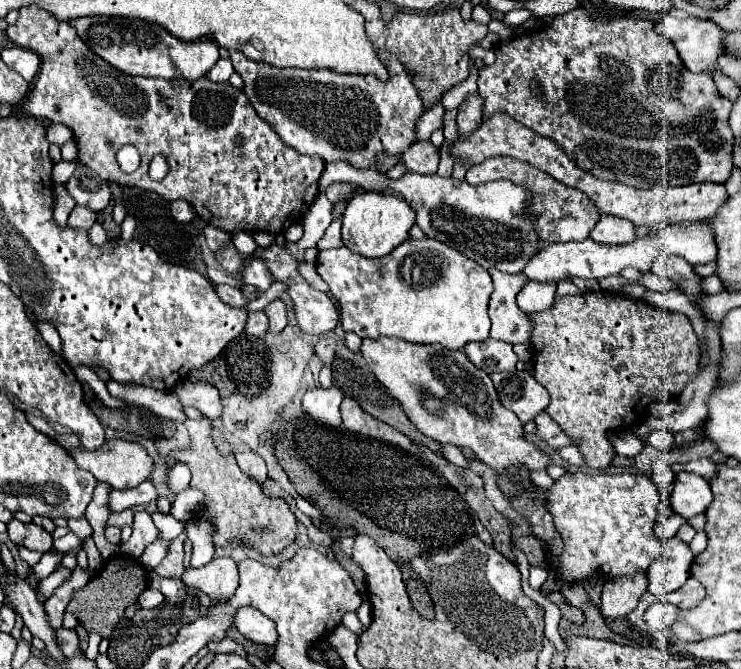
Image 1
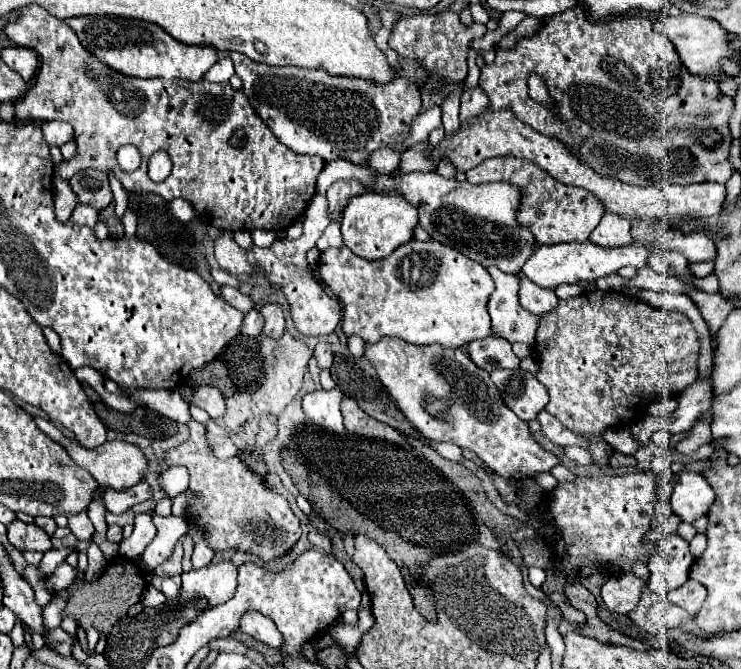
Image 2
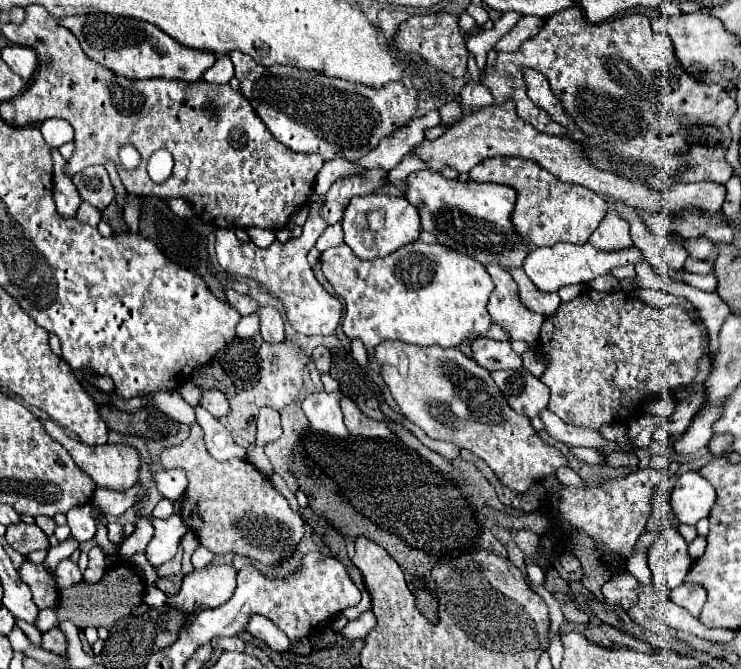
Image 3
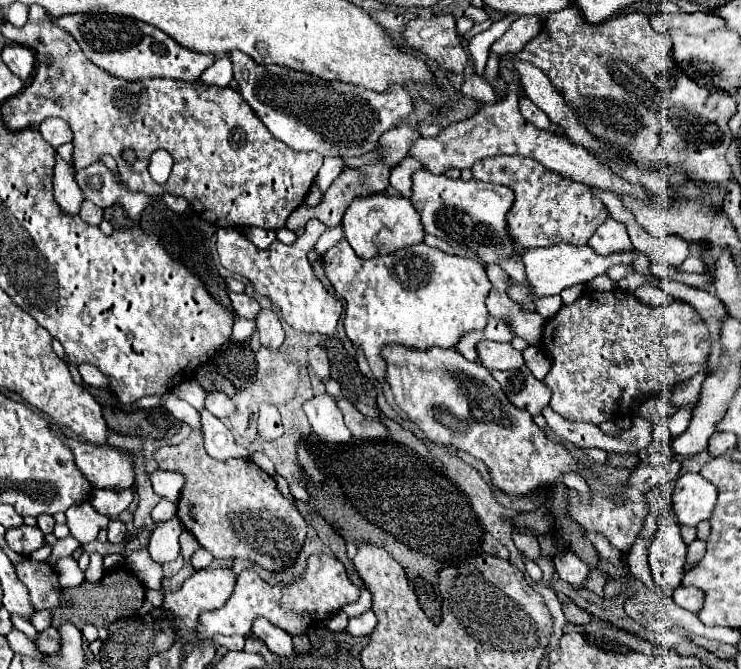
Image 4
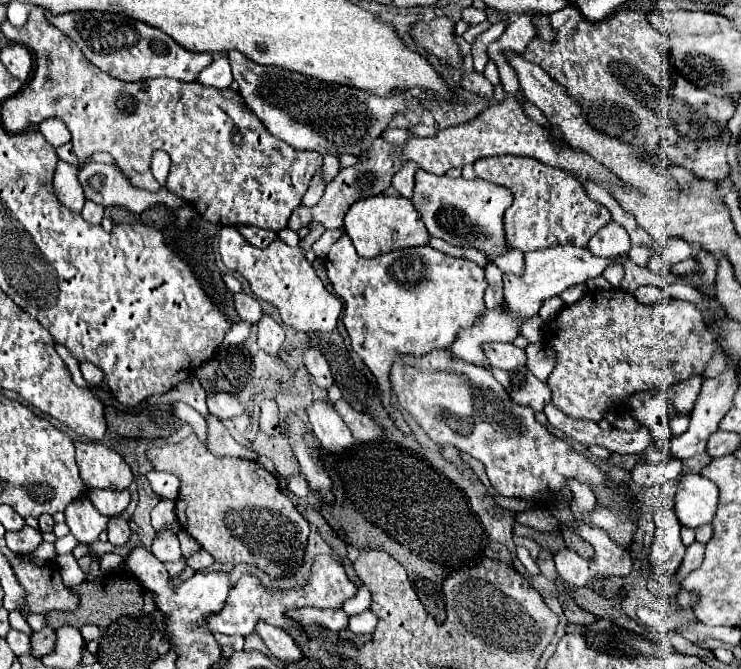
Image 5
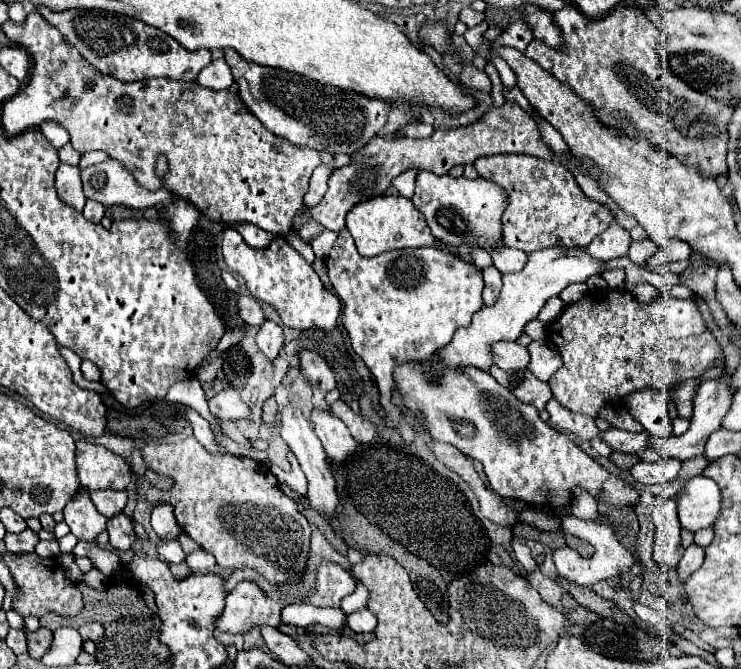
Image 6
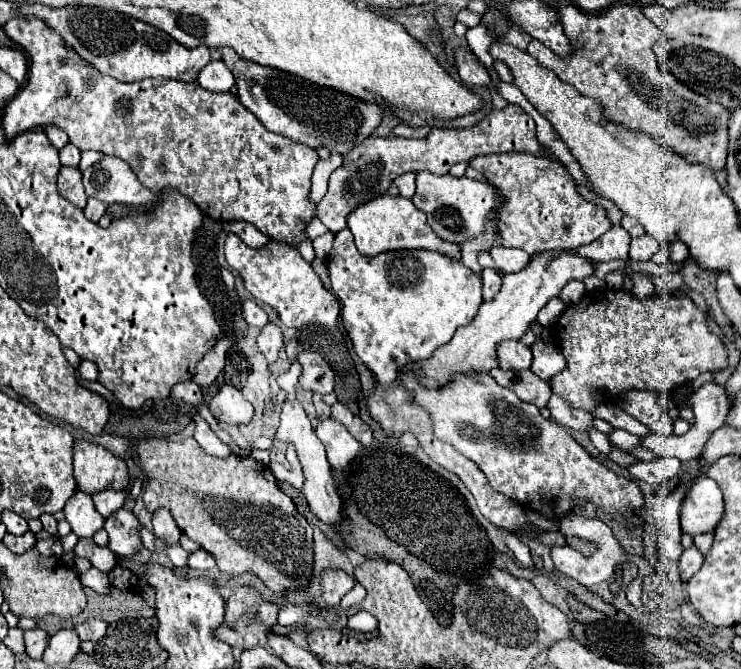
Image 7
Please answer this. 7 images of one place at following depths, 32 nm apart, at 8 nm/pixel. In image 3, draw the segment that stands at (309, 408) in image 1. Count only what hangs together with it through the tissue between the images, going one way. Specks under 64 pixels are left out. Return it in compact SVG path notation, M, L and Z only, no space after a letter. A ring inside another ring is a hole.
M314 392L304 398L302 410L316 432L332 438L348 438L340 412L340 392Z

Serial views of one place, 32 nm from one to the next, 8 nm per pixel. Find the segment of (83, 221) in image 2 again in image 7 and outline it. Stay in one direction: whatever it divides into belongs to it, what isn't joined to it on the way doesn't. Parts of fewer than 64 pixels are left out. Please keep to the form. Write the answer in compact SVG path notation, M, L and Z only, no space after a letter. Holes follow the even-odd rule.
M88 198L88 204L86 204L86 208L84 208L84 214L86 214L88 220L98 222L98 220L104 216L104 212L106 212L106 204L102 204L102 202L96 200L96 198Z

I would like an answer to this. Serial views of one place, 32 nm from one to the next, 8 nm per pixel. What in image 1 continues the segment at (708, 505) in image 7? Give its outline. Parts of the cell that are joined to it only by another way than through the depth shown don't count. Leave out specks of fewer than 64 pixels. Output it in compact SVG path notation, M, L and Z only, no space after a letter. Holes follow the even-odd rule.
M686 470L674 476L672 508L676 514L684 516L686 520L690 520L696 514L702 514L712 502L712 498L714 496L712 496L710 484L704 478Z

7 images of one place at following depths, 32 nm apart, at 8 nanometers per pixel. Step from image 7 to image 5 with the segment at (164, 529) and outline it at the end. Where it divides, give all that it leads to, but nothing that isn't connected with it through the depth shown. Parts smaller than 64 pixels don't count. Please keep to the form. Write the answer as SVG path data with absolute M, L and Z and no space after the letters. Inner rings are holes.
M162 498L158 502L158 506L152 510L152 526L156 530L162 530L164 526L172 526L176 520L176 514L174 514L174 502Z

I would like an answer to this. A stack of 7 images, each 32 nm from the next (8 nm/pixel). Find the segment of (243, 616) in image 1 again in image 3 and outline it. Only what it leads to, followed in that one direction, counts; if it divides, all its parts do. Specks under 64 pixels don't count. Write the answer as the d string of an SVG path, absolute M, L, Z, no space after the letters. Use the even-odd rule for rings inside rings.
M260 614L248 618L246 632L250 632L256 640L266 642L266 644L268 644L272 650L276 650L276 652L286 652L288 646L290 646L286 634L282 634L272 620L268 620L268 618L260 616Z

